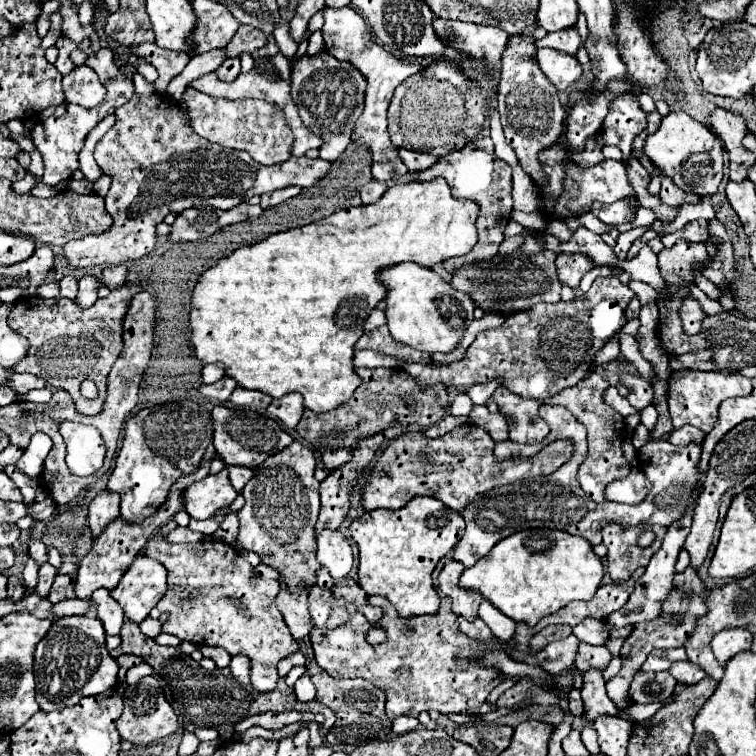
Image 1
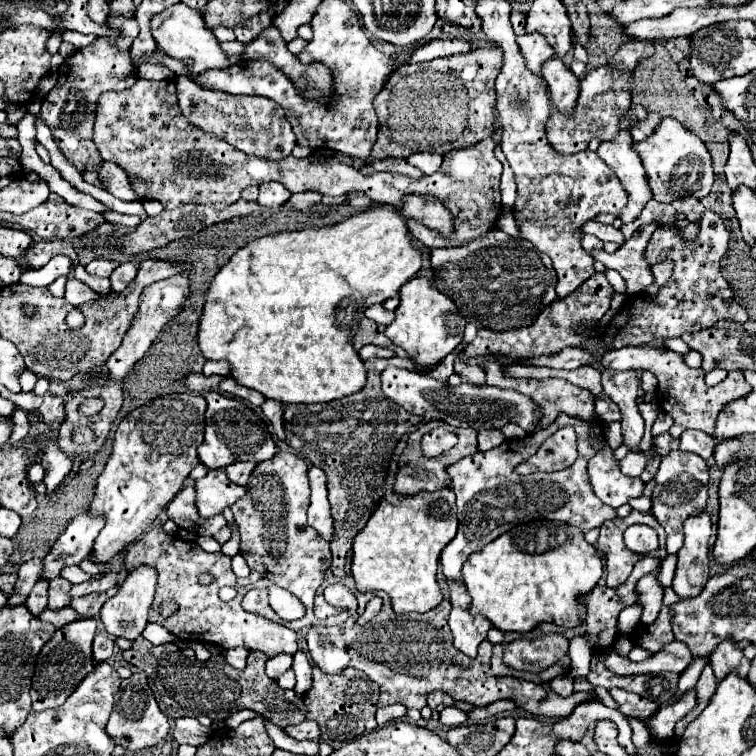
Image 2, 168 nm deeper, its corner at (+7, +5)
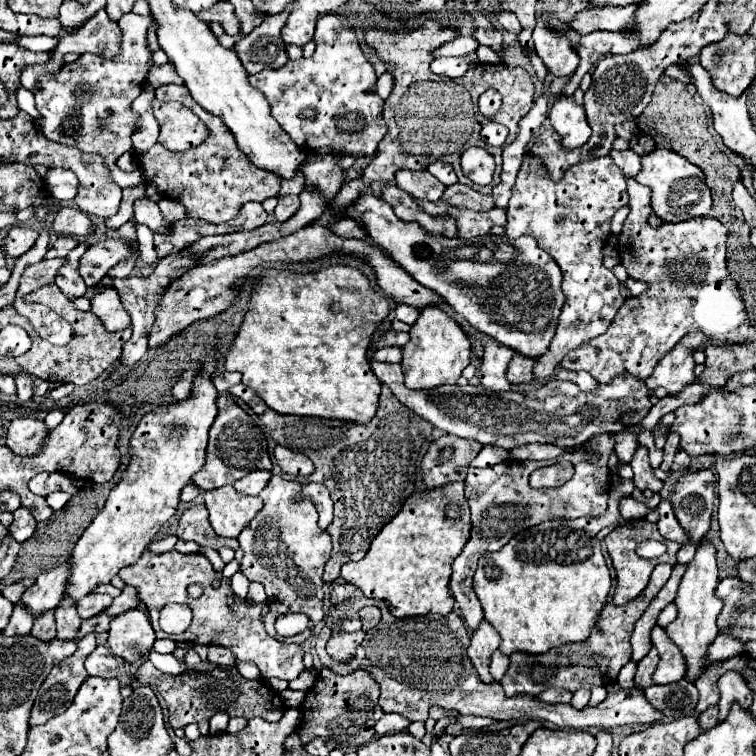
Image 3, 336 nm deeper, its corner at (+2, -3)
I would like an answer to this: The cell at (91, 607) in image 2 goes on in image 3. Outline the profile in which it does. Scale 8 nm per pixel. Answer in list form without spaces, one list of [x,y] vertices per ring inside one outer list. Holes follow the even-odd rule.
[[[125,586],[125,588],[123,588],[123,592],[121,592],[117,598],[113,598],[113,604],[111,604],[111,608],[105,608],[105,610],[103,610],[103,614],[117,616],[119,612],[131,610],[131,608],[135,608],[135,606],[141,606],[141,600],[139,600],[139,596],[137,596],[135,588],[131,588],[131,586]]]

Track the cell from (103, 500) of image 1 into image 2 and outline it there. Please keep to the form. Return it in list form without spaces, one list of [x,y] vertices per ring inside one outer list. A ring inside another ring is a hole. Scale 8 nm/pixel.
[[[88,512],[76,516],[44,556],[44,570],[40,578],[52,580],[60,576],[60,570],[64,566],[76,566],[86,560],[92,552],[98,532],[102,530],[102,524],[102,518],[94,518]]]

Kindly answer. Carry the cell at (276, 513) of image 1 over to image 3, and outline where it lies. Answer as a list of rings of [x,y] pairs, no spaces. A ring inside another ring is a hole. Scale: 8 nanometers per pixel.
[[[273,474],[267,486],[261,490],[259,498],[263,500],[263,508],[255,514],[251,524],[247,524],[241,532],[239,546],[243,548],[245,556],[241,560],[241,570],[251,582],[261,582],[267,592],[267,604],[271,606],[273,614],[287,614],[287,612],[303,612],[311,618],[309,629],[293,637],[283,637],[275,631],[275,618],[271,618],[271,612],[263,618],[263,626],[266,632],[276,640],[285,643],[301,644],[311,628],[315,628],[323,618],[323,568],[331,556],[331,536],[317,526],[317,510],[309,498],[297,500],[297,494],[301,492],[301,482],[287,480],[279,474]]]

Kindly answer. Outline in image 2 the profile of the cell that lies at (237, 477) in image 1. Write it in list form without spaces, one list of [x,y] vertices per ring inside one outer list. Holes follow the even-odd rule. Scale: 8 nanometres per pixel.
[[[234,462],[230,466],[224,468],[224,472],[228,474],[228,478],[234,482],[234,484],[240,484],[240,486],[246,486],[248,482],[248,476],[252,474],[252,470],[256,468],[256,462]]]

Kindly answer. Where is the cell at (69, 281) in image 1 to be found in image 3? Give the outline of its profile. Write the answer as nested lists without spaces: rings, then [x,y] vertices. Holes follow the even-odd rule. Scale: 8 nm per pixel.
[[[105,288],[101,292],[95,292],[91,298],[91,312],[99,316],[103,324],[107,324],[109,332],[123,330],[131,324],[115,288]]]

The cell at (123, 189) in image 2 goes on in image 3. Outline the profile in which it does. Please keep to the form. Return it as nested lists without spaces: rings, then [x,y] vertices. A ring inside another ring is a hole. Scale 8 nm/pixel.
[[[147,196],[135,200],[133,218],[135,218],[139,224],[149,226],[153,232],[159,232],[159,228],[167,228],[167,222],[163,222],[161,210],[159,210],[157,202],[153,202],[153,200],[147,198]]]

